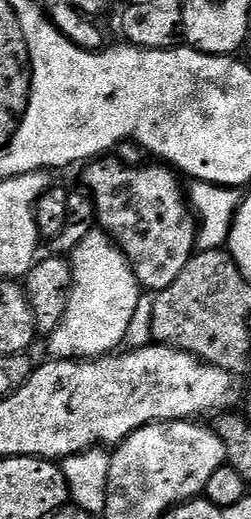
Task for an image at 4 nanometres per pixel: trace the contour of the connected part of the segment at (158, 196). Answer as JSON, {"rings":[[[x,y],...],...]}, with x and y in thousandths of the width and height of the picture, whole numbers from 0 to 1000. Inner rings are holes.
{"rings":[[[390,304],[351,318],[355,324],[339,331],[339,356],[335,368],[371,380],[371,407],[378,410],[378,424],[414,445],[434,449],[450,461],[450,468],[482,480],[482,487],[514,499],[514,511],[530,514],[530,532],[542,536],[546,545],[562,549],[566,557],[602,561],[598,565],[622,566],[645,563],[665,551],[681,551],[681,543],[697,543],[697,536],[713,536],[713,526],[725,524],[729,513],[745,513],[753,495],[773,491],[777,480],[789,476],[789,441],[793,432],[777,422],[773,410],[761,407],[757,395],[745,391],[741,372],[729,368],[729,355],[713,345],[709,333],[693,326],[661,320],[641,312],[594,312],[582,324],[526,324],[514,316],[494,316],[482,308],[434,308],[450,304]]]}

